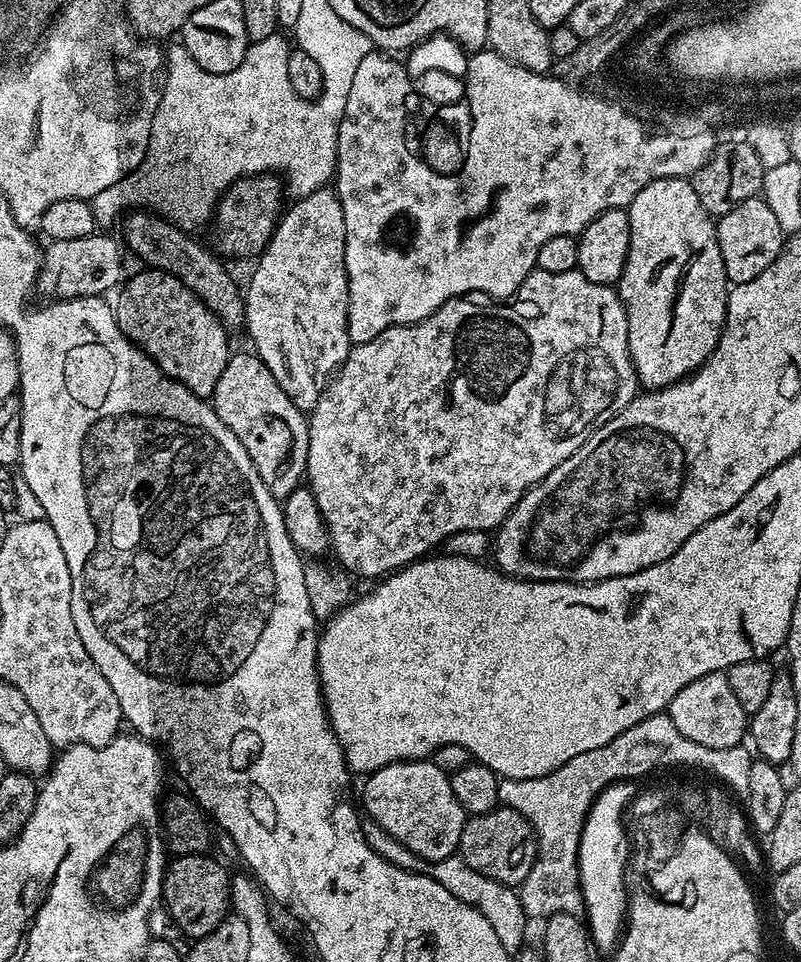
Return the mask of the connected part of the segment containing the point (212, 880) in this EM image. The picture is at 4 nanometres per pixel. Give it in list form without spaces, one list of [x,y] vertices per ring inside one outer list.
[[[208,854],[176,856],[164,874],[163,903],[174,922],[178,922],[181,933],[192,936],[193,941],[210,934],[230,912],[230,872],[210,857]]]

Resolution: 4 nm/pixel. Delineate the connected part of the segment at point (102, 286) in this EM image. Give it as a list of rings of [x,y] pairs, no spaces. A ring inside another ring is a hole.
[[[93,234],[86,238],[70,238],[70,242],[61,240],[51,241],[43,249],[40,258],[40,273],[36,276],[35,291],[41,292],[44,298],[55,298],[58,300],[73,300],[83,296],[104,296],[112,287],[115,289],[121,283],[120,280],[120,252],[122,248],[119,243],[116,244],[108,236]]]

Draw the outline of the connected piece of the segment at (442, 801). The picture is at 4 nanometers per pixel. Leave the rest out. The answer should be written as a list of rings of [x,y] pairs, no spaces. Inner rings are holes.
[[[430,758],[423,760],[399,760],[396,764],[382,766],[377,772],[367,773],[364,784],[363,811],[390,836],[406,846],[418,858],[426,862],[446,859],[457,855],[464,829],[466,813],[463,806],[454,798],[452,781],[449,773],[438,770],[438,766]]]

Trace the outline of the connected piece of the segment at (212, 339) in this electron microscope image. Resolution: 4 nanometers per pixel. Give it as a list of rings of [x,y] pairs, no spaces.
[[[148,268],[143,271],[134,273],[129,278],[128,285],[126,280],[119,289],[120,297],[114,300],[116,324],[132,343],[139,346],[147,356],[152,357],[154,363],[170,379],[186,386],[195,396],[211,397],[214,386],[218,386],[218,377],[222,374],[222,370],[226,370],[226,362],[230,355],[229,329],[224,327],[224,323],[186,285],[178,282],[178,278],[161,272],[158,268]]]

